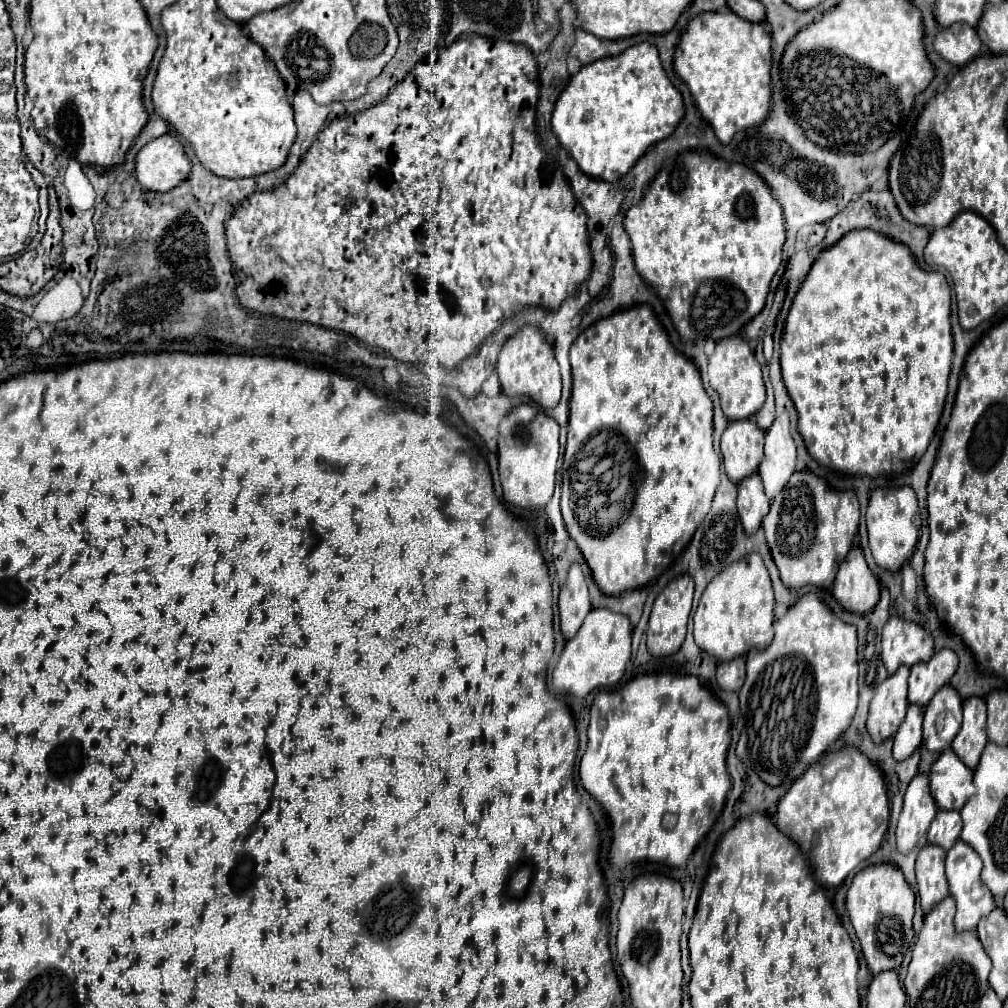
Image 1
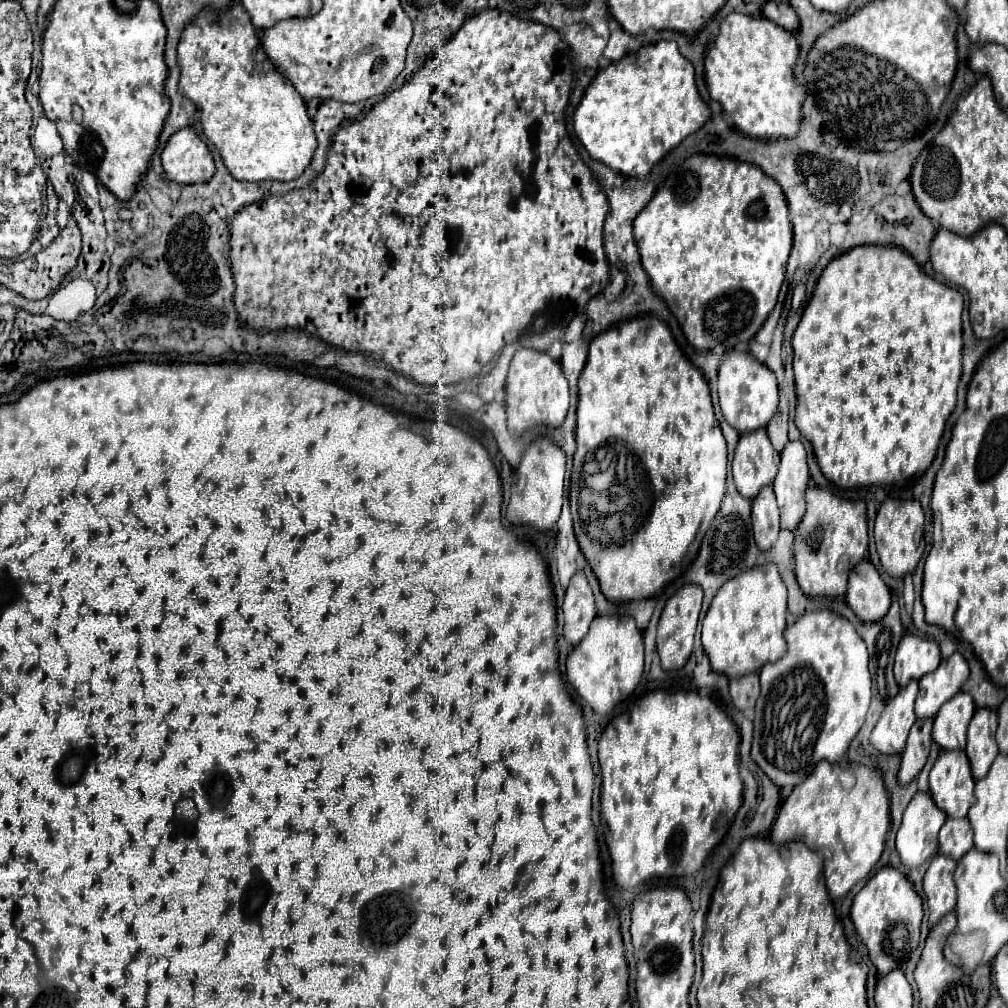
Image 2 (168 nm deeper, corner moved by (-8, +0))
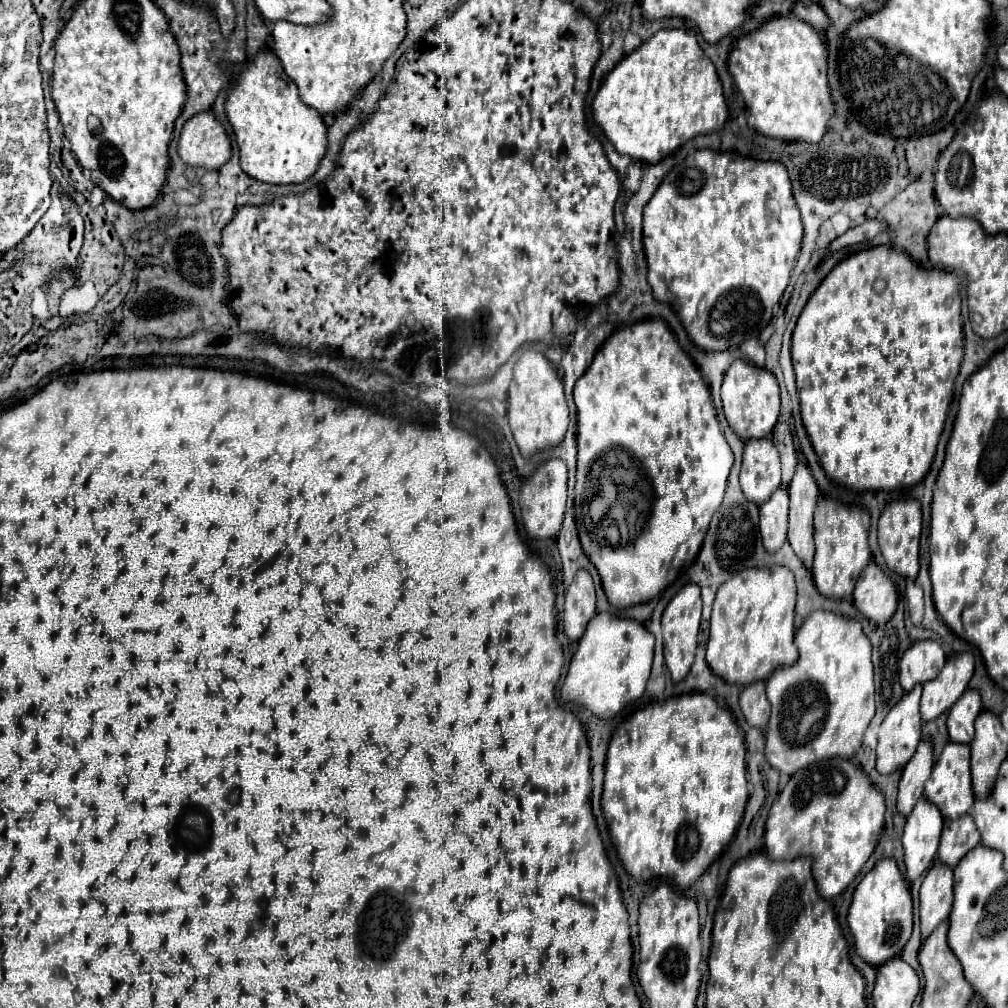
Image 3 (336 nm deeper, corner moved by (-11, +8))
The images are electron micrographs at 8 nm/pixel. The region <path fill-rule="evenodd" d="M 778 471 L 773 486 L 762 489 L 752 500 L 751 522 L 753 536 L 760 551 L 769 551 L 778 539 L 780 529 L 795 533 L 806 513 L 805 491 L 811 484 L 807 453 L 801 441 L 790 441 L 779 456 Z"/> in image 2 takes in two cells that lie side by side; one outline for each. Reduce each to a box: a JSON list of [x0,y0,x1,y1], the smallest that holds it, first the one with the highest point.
[[773,441,811,533],[751,486,781,551]]

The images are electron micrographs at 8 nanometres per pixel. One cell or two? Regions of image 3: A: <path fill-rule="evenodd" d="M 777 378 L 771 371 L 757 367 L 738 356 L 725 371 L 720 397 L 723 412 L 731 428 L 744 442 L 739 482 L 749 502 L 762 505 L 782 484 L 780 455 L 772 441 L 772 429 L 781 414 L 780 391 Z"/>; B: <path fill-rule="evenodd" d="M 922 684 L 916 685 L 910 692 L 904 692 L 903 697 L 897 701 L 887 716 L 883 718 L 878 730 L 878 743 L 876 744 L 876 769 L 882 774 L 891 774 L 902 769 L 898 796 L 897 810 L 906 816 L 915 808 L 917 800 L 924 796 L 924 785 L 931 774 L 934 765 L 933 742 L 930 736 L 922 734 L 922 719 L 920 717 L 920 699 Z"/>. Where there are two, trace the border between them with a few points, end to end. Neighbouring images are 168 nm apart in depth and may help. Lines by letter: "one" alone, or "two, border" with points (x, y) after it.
A: two, border (771, 434), (766, 434), (759, 438), (748, 438), (743, 441)
B: two, border (923, 735), (912, 752), (902, 768)

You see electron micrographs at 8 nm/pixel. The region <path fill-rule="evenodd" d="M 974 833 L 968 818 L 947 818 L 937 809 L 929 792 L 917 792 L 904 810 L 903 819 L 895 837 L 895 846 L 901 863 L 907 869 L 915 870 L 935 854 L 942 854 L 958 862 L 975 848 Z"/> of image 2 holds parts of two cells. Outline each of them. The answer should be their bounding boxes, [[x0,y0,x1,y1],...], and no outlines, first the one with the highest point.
[[895,792,947,870],[939,818,975,862]]

